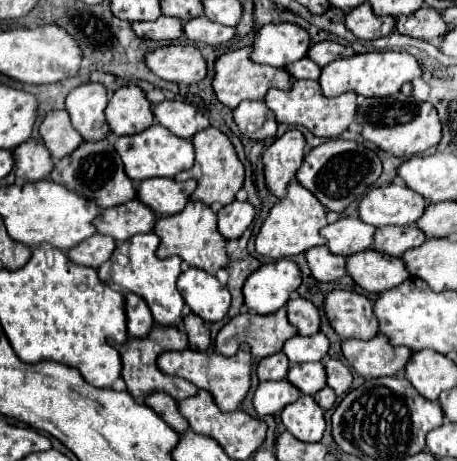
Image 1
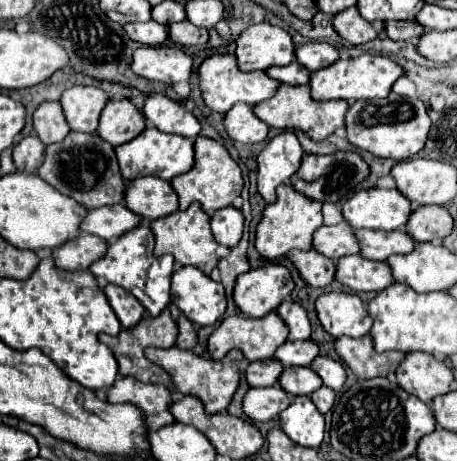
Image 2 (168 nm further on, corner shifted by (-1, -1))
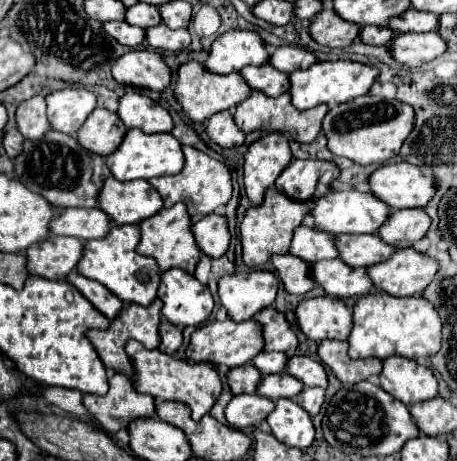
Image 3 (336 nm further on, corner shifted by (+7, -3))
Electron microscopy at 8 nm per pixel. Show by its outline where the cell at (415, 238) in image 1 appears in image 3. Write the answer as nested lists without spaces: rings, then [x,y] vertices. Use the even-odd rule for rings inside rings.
[[[338,235],[334,243],[340,251],[340,259],[352,267],[372,267],[394,253],[380,235]]]

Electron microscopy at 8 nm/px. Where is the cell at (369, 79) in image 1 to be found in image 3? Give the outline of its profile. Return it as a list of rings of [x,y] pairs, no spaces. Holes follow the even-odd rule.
[[[322,61],[312,65],[310,69],[300,69],[290,75],[290,95],[292,95],[292,105],[298,109],[312,109],[320,103],[326,103],[329,108],[341,103],[346,103],[362,97],[370,91],[370,87],[376,83],[380,75],[378,67],[370,67],[364,63],[356,61]]]

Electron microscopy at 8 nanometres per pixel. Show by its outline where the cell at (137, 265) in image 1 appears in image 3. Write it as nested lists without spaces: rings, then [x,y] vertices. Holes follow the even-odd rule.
[[[116,225],[104,239],[92,239],[84,243],[84,255],[78,263],[78,271],[108,287],[118,299],[126,303],[136,303],[148,307],[156,299],[160,269],[152,257],[142,257],[136,253],[136,245],[140,241],[138,225]]]

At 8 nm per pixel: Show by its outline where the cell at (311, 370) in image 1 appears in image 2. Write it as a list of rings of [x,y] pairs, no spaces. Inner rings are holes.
[[[286,367],[278,379],[280,387],[292,395],[310,395],[312,391],[320,389],[322,383],[308,371],[308,367]]]

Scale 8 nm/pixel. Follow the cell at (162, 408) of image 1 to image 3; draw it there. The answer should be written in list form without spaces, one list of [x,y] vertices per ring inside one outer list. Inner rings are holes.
[[[122,373],[110,377],[110,391],[106,395],[84,395],[86,409],[102,423],[110,433],[126,429],[136,419],[156,417],[154,399],[146,393],[138,393],[134,381]]]

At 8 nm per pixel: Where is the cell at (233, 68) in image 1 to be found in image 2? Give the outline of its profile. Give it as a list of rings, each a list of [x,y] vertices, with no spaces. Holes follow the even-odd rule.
[[[210,55],[210,57],[206,57],[198,69],[198,79],[200,79],[200,91],[202,91],[204,103],[216,113],[226,113],[238,101],[248,103],[248,105],[256,105],[260,101],[266,101],[276,93],[276,87],[280,85],[280,83],[268,79],[268,75],[264,75],[264,71],[252,71],[252,73],[240,71],[236,67],[234,55]]]

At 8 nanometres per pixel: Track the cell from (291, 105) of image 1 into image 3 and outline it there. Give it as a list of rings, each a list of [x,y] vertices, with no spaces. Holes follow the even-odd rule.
[[[252,91],[252,95],[236,107],[234,119],[236,119],[238,127],[240,127],[242,131],[246,131],[246,133],[250,133],[250,131],[254,131],[254,129],[282,131],[282,133],[300,135],[300,143],[310,143],[310,141],[314,141],[316,135],[320,133],[320,125],[322,125],[322,119],[326,117],[326,113],[328,113],[328,105],[318,105],[318,107],[312,107],[312,109],[308,109],[308,111],[298,111],[298,109],[292,105],[290,93],[282,93],[280,97],[268,97],[266,93]]]

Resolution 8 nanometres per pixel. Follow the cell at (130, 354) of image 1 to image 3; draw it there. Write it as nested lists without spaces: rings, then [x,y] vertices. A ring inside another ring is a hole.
[[[154,299],[152,305],[148,307],[140,307],[140,305],[128,305],[126,309],[122,309],[122,313],[110,323],[110,327],[106,331],[88,331],[86,337],[90,339],[90,343],[94,345],[94,349],[98,351],[102,363],[106,365],[106,369],[114,369],[116,373],[124,373],[128,377],[134,377],[134,367],[124,351],[124,345],[128,339],[136,339],[140,341],[144,347],[148,349],[158,349],[160,345],[160,333],[158,333],[158,325],[160,325],[160,311],[162,311],[162,301]]]

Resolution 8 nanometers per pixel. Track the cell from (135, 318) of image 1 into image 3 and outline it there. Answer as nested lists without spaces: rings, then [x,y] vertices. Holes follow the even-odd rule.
[[[70,273],[66,279],[68,279],[100,313],[104,313],[110,321],[120,315],[120,311],[122,311],[122,307],[124,307],[122,301],[120,301],[114,293],[110,293],[108,289],[104,289],[104,285],[92,281],[92,279],[88,279],[88,277],[82,277],[80,273],[76,273],[76,275]]]

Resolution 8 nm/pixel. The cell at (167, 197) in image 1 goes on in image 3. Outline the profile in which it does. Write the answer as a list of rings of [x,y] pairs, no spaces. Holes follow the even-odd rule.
[[[114,177],[104,181],[98,203],[100,209],[112,217],[114,225],[140,223],[164,207],[162,197],[156,193],[156,189],[152,189],[148,181],[136,179],[122,183]]]

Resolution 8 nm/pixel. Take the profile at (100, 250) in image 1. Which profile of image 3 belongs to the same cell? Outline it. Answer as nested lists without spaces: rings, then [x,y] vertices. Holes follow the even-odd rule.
[[[50,235],[26,251],[28,271],[46,279],[64,279],[80,261],[84,243],[74,237]]]

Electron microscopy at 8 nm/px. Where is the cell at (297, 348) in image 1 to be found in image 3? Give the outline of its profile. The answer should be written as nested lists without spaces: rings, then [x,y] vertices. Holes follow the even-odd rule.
[[[262,351],[260,355],[256,355],[252,359],[252,363],[256,365],[256,369],[260,369],[262,375],[282,373],[284,365],[288,363],[288,355],[286,353],[266,353],[266,351]]]

